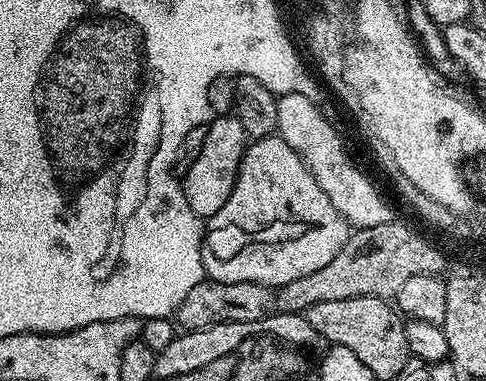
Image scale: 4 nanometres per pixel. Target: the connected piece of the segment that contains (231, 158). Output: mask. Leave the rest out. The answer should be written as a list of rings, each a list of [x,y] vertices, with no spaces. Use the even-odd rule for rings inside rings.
[[[220,114],[214,116],[206,128],[205,142],[201,154],[193,161],[193,166],[181,179],[186,199],[197,216],[201,219],[212,217],[225,205],[232,194],[239,174],[240,161],[247,146],[244,127],[234,115]]]

